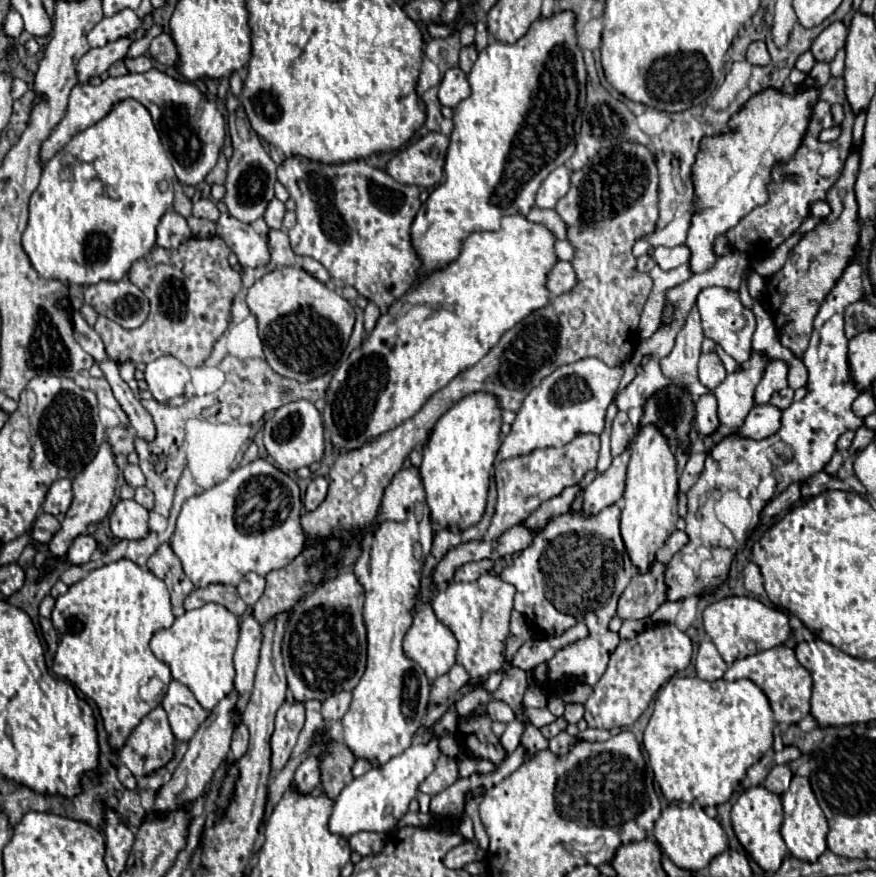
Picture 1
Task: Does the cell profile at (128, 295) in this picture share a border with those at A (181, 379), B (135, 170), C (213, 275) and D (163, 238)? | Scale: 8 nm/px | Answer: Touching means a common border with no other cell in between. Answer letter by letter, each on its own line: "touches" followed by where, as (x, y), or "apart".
A: apart
B: touches (105, 280)
C: touches (146, 316)
D: apart

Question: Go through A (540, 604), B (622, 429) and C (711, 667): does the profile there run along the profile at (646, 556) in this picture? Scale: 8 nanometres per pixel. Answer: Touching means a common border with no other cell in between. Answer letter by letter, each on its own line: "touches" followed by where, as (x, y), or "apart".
A: touches (623, 541)
B: touches (632, 438)
C: apart

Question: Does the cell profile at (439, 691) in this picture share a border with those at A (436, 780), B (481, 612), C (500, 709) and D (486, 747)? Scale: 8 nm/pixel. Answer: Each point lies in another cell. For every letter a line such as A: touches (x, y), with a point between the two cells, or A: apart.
A: apart
B: touches (465, 670)
C: apart
D: apart

